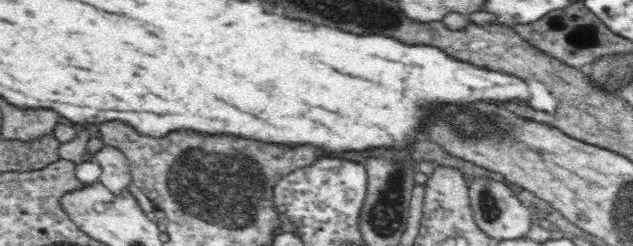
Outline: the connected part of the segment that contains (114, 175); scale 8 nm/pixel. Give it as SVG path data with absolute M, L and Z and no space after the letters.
M104 145L91 156L101 166L100 182L113 194L121 194L131 184L132 170L129 159L117 147Z

